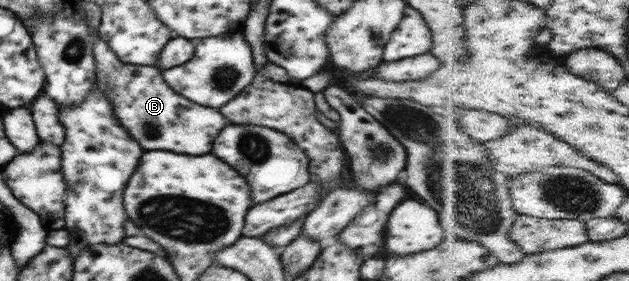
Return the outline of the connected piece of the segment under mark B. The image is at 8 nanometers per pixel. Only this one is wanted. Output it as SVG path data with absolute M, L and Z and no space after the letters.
M99 36L92 47L95 60L95 80L103 86L103 94L112 103L118 123L128 135L146 150L174 150L180 154L200 156L212 150L216 132L224 128L224 116L214 108L194 104L174 92L156 66L123 63Z

